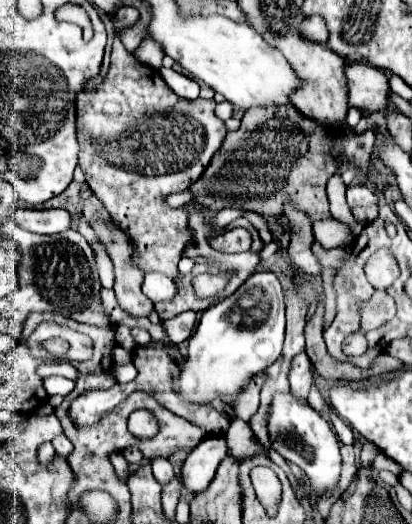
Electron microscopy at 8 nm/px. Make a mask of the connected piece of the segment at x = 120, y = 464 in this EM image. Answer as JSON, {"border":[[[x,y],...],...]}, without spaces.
{"border":[[[112,453],[112,465],[114,465],[118,477],[120,477],[122,481],[126,481],[126,477],[128,477],[128,463],[126,463],[126,459],[122,457],[122,453]]]}

